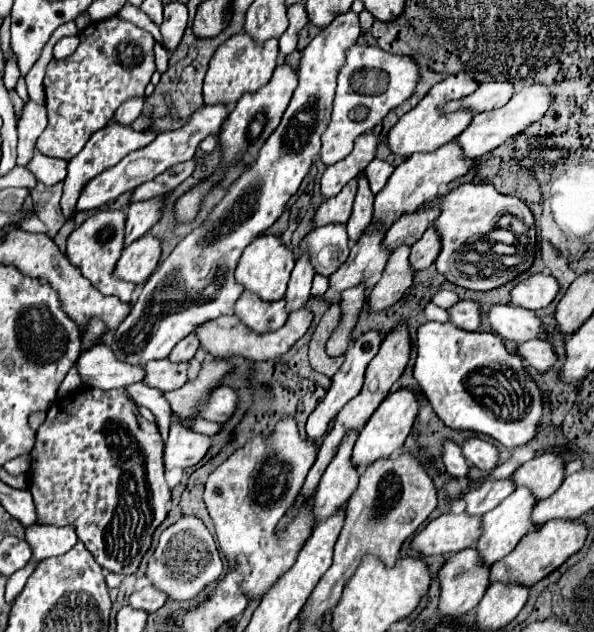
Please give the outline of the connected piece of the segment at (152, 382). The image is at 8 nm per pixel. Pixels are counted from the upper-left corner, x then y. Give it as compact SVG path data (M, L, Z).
M153 360L145 364L143 384L157 388L161 392L181 388L187 382L187 364L173 364L165 360Z

